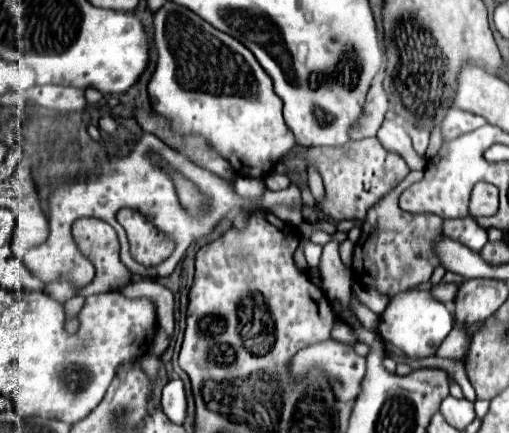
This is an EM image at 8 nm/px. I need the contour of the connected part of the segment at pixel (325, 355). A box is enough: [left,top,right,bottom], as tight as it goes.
[292,339,366,401]

